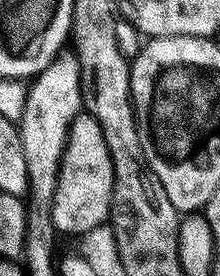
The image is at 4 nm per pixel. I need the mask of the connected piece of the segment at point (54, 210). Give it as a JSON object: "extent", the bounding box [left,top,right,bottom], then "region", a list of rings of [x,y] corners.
{"extent":[51,113,113,237],"region":[[[80,113],[75,116],[67,128],[67,143],[63,146],[63,158],[59,161],[59,174],[55,177],[55,190],[51,192],[51,220],[55,223],[56,232],[82,237],[87,231],[100,227],[108,222],[111,213],[111,194],[113,193],[113,161],[109,157],[109,149],[105,145],[105,133],[101,133],[101,125],[91,115]]]}

